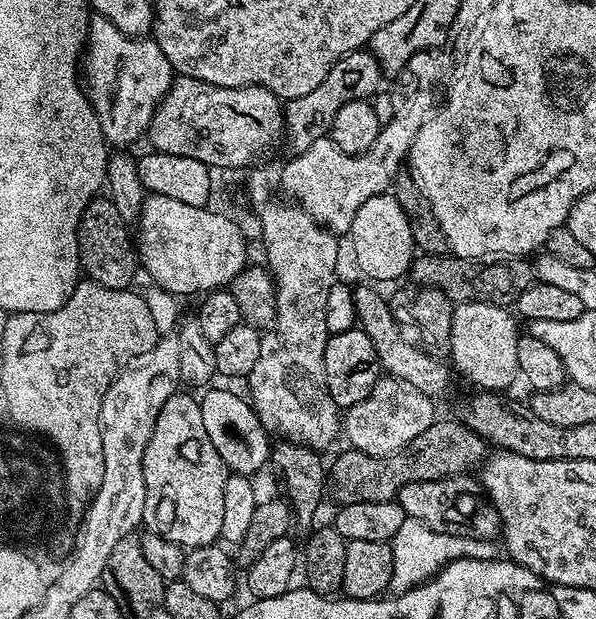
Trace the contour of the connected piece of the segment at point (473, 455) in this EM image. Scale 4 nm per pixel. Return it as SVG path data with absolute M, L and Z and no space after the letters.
M435 419L427 431L415 435L407 447L389 457L367 455L349 447L334 459L327 469L327 489L337 500L338 506L351 503L383 503L394 500L397 492L407 483L419 483L431 479L459 477L476 470L487 456L487 443L475 431L456 419Z

